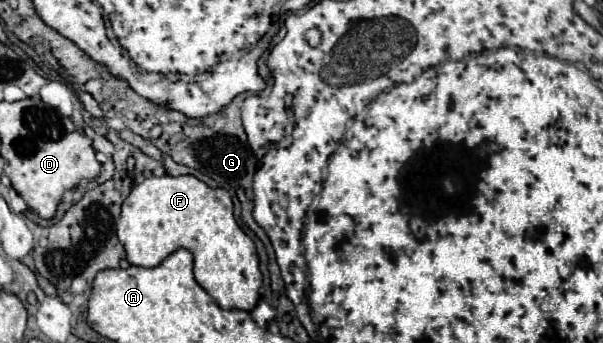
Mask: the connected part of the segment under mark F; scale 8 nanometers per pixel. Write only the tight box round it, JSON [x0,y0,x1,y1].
[115,176,263,310]

